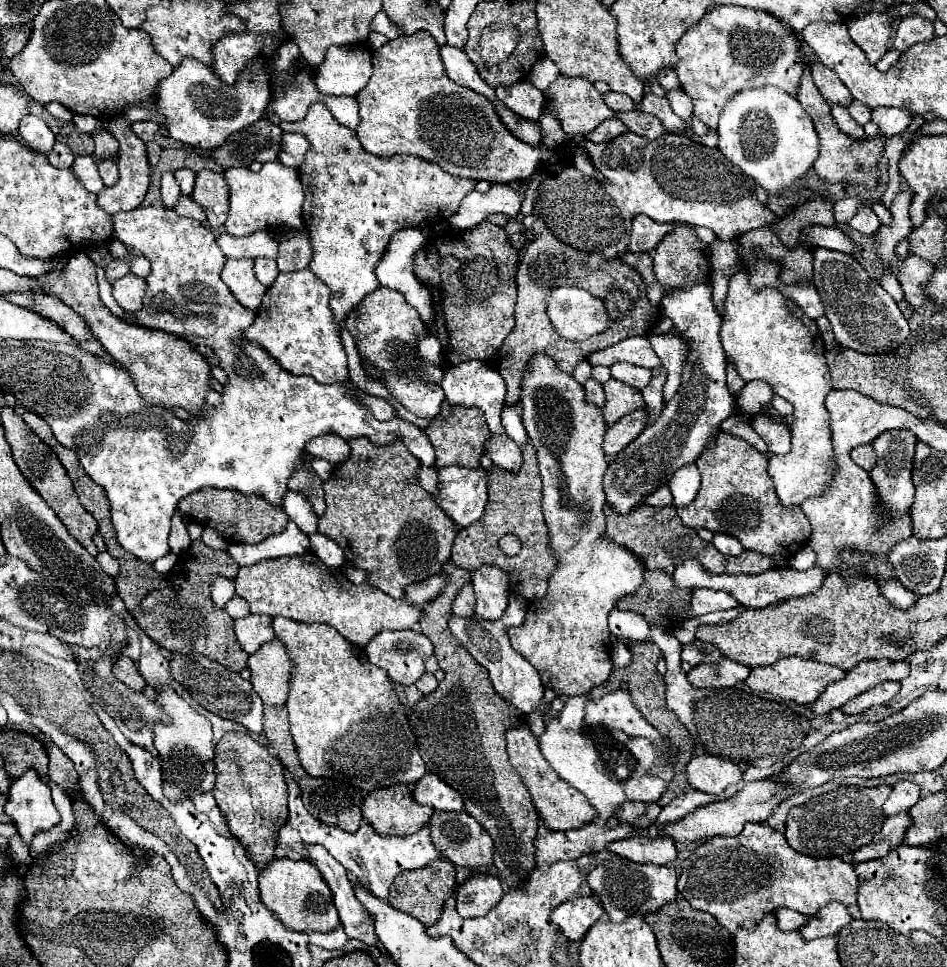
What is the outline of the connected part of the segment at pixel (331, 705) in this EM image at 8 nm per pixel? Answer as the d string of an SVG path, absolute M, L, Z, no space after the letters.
M283 616L273 618L275 636L285 644L289 660L293 662L289 678L289 710L291 734L299 758L307 774L323 778L343 778L363 792L393 784L415 784L425 776L425 764L417 750L417 738L407 720L405 708L399 702L389 674L369 662L363 648L351 644L327 624L303 624Z

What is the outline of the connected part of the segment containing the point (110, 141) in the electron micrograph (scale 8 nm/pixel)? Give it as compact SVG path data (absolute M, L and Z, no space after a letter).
M107 130L95 132L93 140L95 140L95 158L97 160L107 160L107 158L115 160L117 158L117 154L119 154L119 142Z

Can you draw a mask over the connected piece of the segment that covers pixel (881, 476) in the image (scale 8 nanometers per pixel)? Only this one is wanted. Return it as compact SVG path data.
M887 430L887 432L879 434L871 442L871 446L875 448L875 454L877 454L877 466L875 466L875 470L869 472L871 480L875 482L877 492L879 492L879 500L885 504L885 508L893 516L899 516L899 514L907 512L913 504L915 486L911 480L911 464L913 464L917 438L911 430Z

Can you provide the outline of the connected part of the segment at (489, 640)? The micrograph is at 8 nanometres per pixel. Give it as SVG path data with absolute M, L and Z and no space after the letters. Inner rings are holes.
M510 593L509 603L505 614L499 620L475 620L475 618L461 618L461 616L451 616L449 620L449 628L453 632L453 636L457 640L461 640L461 644L473 654L475 660L479 660L491 676L493 688L497 690L497 694L501 694L507 702L511 702L515 708L519 708L521 712L533 712L535 708L543 708L545 712L559 712L565 706L563 698L555 698L551 706L539 706L541 698L543 698L543 686L539 680L539 674L533 670L533 666L519 654L513 650L507 630L511 626L519 626L525 618L529 603L525 598Z

